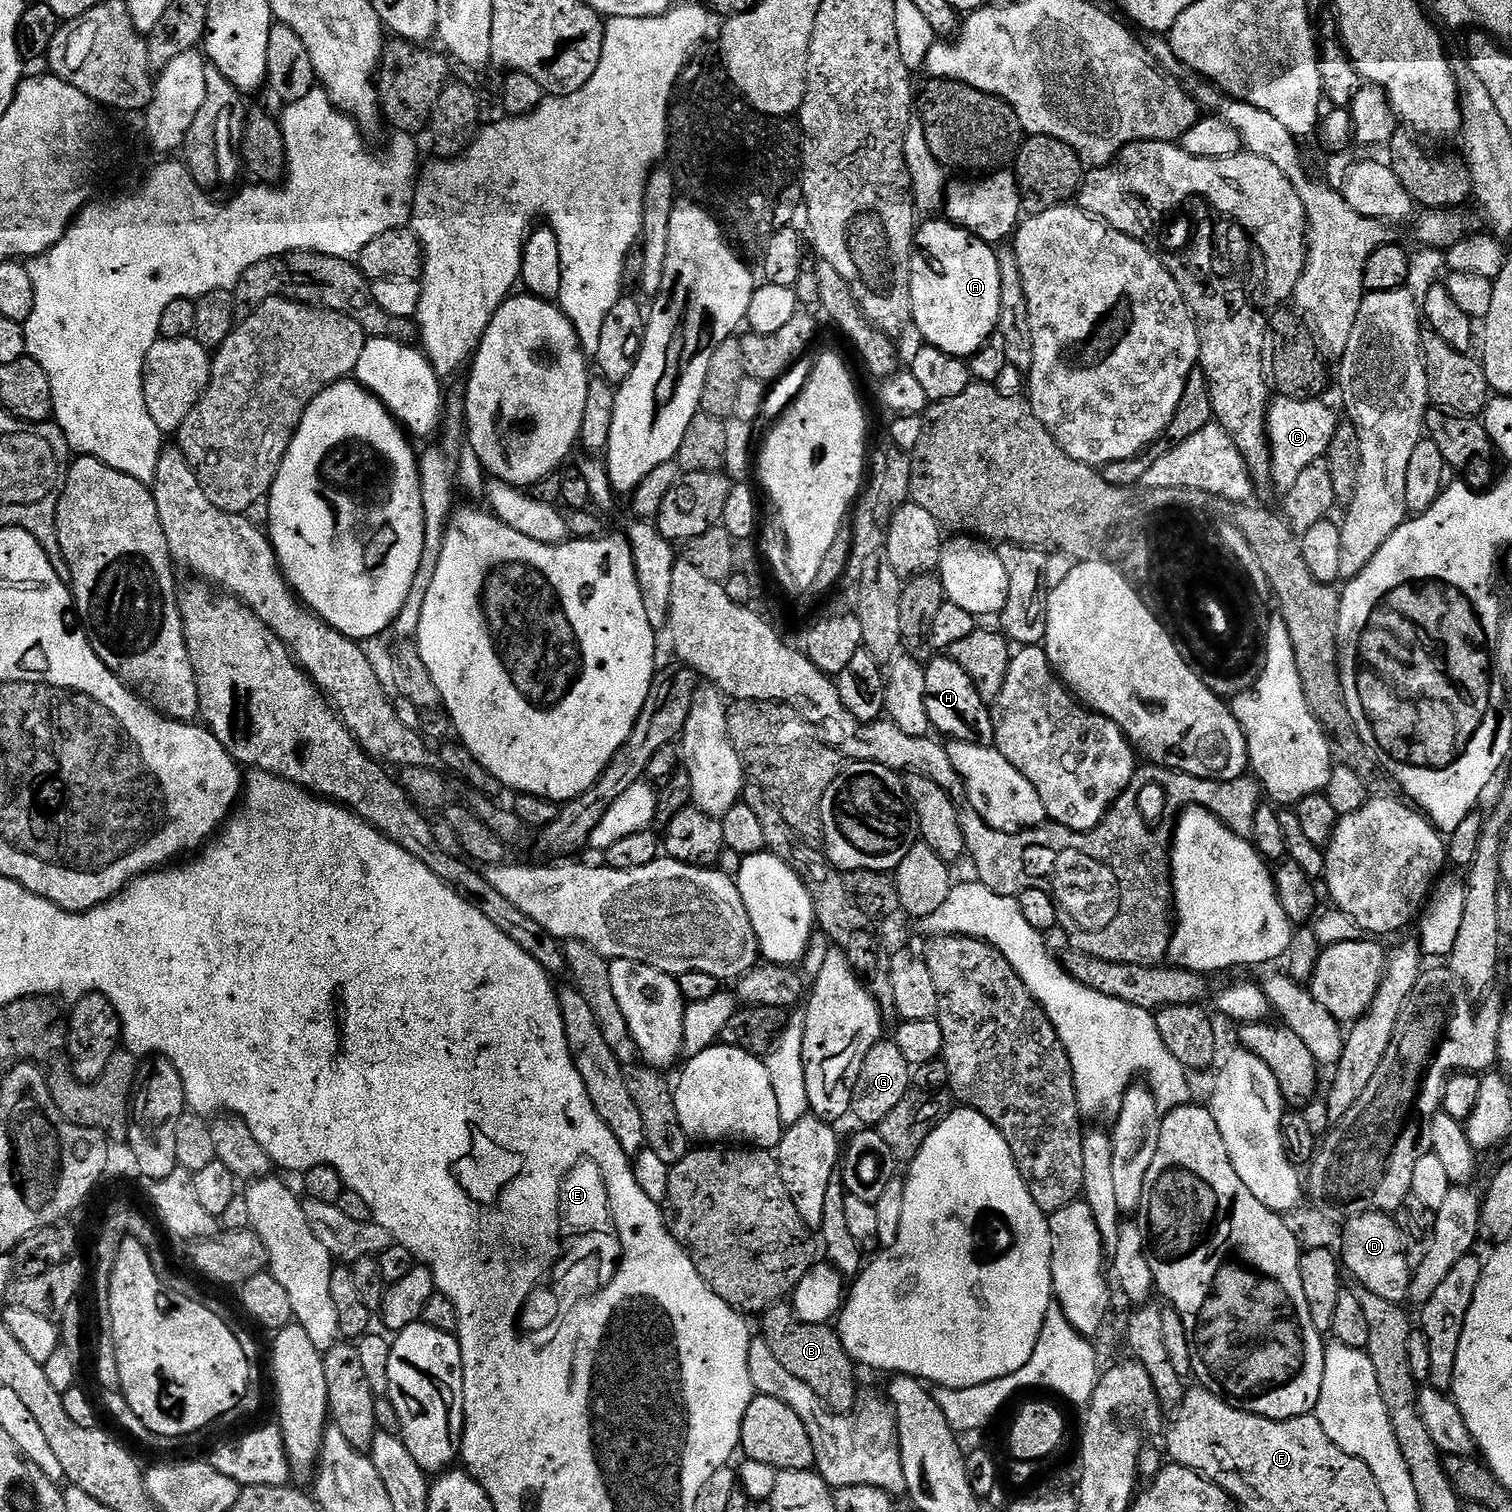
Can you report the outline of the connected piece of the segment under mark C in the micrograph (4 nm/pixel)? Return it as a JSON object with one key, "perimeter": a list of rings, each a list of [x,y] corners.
{"perimeter":[[[1289,396],[1275,397],[1268,408],[1268,443],[1272,450],[1272,479],[1280,490],[1287,490],[1298,482],[1302,470],[1327,453],[1336,433],[1338,417],[1334,409],[1324,404],[1323,399],[1292,399]]]}

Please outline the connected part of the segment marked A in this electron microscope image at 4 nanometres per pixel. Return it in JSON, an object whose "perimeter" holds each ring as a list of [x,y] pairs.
{"perimeter":[[[928,218],[919,225],[914,237],[910,262],[910,294],[914,328],[933,348],[951,356],[970,358],[997,332],[1000,326],[1002,282],[998,270],[997,249],[944,218]]]}

